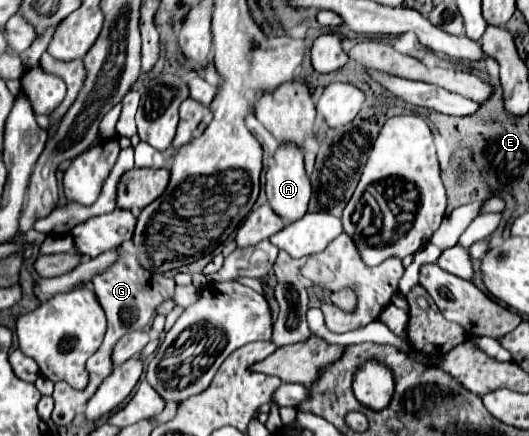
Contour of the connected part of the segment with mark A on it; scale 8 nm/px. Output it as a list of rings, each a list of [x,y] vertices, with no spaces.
[[[282,143],[274,153],[274,165],[266,171],[266,195],[272,209],[284,219],[286,225],[304,217],[312,189],[304,169],[304,151],[296,143]]]

